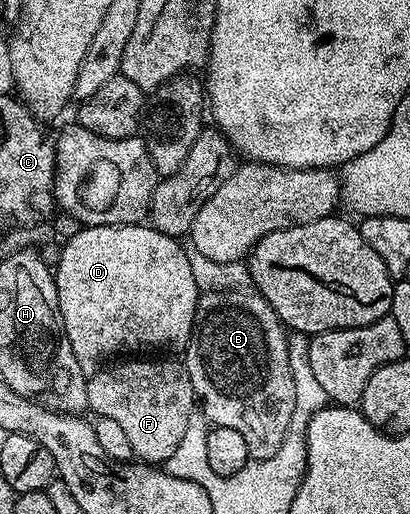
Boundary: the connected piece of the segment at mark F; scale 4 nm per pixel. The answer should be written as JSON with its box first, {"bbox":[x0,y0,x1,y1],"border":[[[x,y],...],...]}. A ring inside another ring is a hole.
{"bbox":[87,360,197,464],"border":[[[131,360],[112,361],[88,377],[87,404],[90,413],[93,412],[92,415],[105,420],[114,420],[125,432],[135,458],[140,463],[162,464],[165,460],[169,460],[169,456],[173,456],[173,452],[177,452],[177,444],[181,444],[185,428],[189,428],[189,416],[197,409],[197,399],[193,392],[193,384],[189,380],[189,372],[182,361],[127,361]]]}

